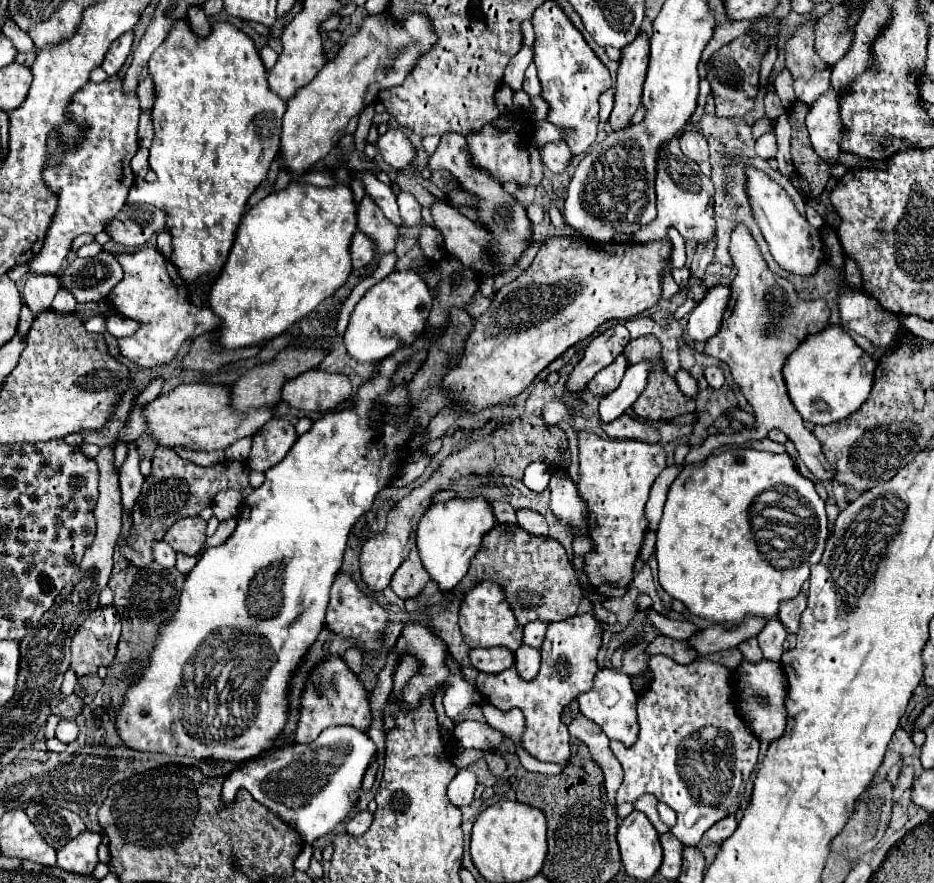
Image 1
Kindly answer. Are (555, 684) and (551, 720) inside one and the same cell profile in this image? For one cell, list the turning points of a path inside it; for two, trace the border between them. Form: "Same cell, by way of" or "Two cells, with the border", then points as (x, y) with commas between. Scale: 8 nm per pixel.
Same cell, by way of (553, 702)

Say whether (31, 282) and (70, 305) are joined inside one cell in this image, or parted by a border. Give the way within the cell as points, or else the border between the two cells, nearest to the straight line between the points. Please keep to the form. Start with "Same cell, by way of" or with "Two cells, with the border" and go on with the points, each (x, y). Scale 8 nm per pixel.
Two cells, with the border (50, 308), (50, 305), (52, 305), (52, 301), (55, 299), (55, 296), (59, 291), (60, 281)

